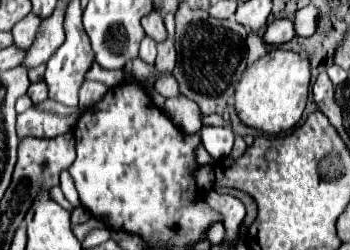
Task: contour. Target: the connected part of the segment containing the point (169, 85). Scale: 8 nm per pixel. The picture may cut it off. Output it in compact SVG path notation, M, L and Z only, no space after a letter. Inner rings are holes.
M161 74L161 78L155 82L155 88L159 94L163 94L165 98L173 98L179 94L179 84L177 80L173 78L173 74Z

